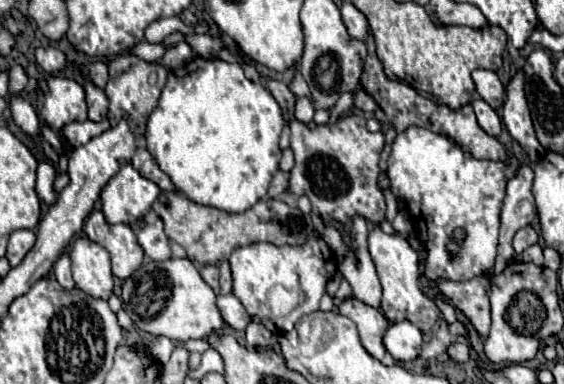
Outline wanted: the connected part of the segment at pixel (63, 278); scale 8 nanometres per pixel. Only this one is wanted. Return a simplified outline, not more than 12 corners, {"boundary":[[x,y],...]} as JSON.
{"boundary":[[69,254],[55,262],[57,282],[65,290],[73,290],[75,282],[71,278]]}

